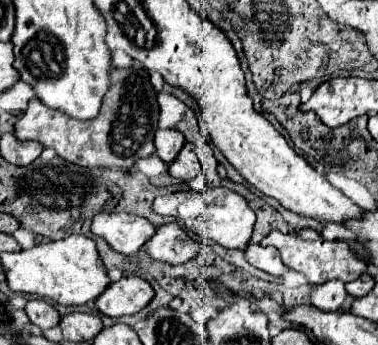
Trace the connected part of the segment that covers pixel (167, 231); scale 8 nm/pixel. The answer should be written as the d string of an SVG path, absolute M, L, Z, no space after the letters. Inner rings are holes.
M177 223L155 227L153 237L145 243L145 251L151 259L163 263L187 263L201 251L201 243L193 241Z

